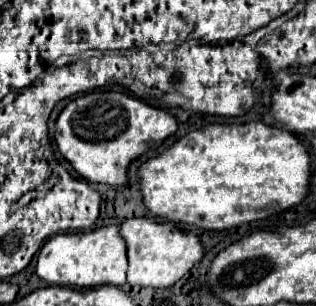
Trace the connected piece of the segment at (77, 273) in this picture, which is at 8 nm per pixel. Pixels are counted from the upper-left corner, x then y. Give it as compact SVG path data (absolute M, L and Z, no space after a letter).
M103 226L91 232L57 234L45 242L37 256L37 274L41 280L59 286L95 288L103 284L125 284L127 246L119 234L119 226Z

